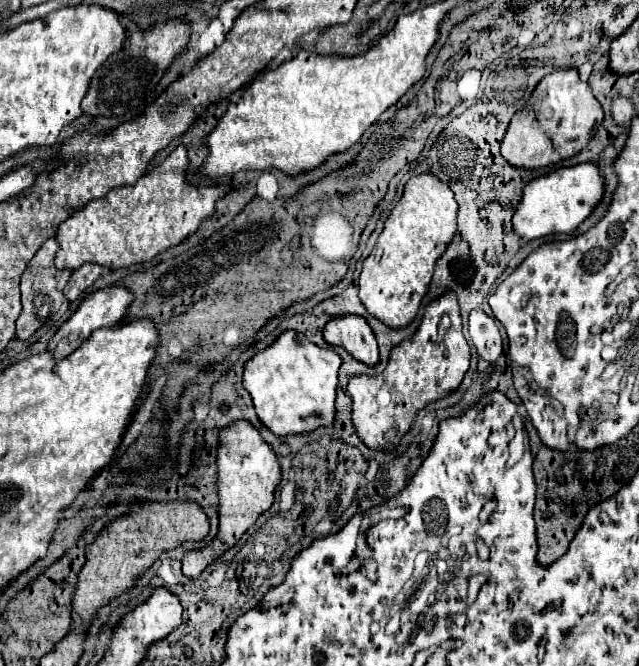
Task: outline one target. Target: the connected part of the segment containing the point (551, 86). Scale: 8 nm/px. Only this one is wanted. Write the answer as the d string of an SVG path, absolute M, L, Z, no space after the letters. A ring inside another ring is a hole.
M575 69L553 71L551 75L543 77L541 83L535 87L535 91L529 99L529 105L523 111L517 111L513 115L509 129L501 141L501 155L511 167L517 167L517 169L539 169L545 165L553 165L557 161L577 155L583 147L587 147L587 143L595 135L601 119L603 119L603 109L597 103L597 99L593 97L591 87L579 79L577 71Z

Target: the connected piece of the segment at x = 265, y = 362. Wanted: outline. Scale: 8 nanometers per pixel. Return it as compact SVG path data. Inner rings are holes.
M285 331L273 345L247 361L243 387L253 397L257 417L273 435L309 433L319 427L333 427L339 367L341 357L333 349L321 349L305 335Z

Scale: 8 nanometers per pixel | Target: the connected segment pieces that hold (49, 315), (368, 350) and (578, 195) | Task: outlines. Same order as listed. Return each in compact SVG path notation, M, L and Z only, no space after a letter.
M49 239L41 245L41 249L35 253L35 257L29 261L27 269L21 275L21 303L23 303L23 313L17 319L17 333L15 337L21 341L27 341L39 327L43 325L51 325L55 321L55 315L59 313L65 295L63 295L63 287L71 277L69 269L57 269L53 265L55 253L57 253L57 239Z
M357 315L335 317L327 323L323 335L329 345L347 349L361 363L369 367L375 367L379 363L377 341L365 319L359 319Z
M593 161L555 169L553 173L527 183L517 213L513 215L513 231L527 241L555 233L573 233L603 199L603 191L605 179L599 165Z

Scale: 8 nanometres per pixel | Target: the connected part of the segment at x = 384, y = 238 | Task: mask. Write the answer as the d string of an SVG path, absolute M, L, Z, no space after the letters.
M431 173L411 177L397 207L385 221L385 229L377 239L375 249L363 261L359 277L359 297L365 309L387 327L407 327L429 291L429 279L435 271L435 261L445 253L457 233L457 201L453 191Z

